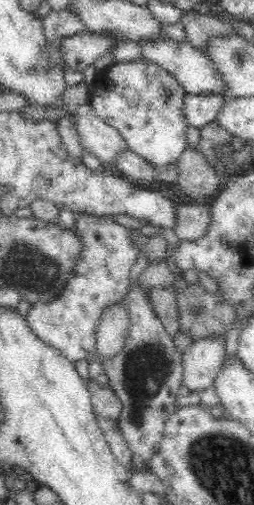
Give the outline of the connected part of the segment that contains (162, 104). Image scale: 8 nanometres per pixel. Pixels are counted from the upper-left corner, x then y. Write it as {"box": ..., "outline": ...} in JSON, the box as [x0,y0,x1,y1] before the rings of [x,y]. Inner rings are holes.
{"box":[89,60,186,170],"outline":[[[148,60],[127,62],[114,62],[102,72],[99,72],[89,92],[89,101],[93,104],[95,113],[106,124],[116,129],[124,139],[125,146],[134,154],[140,156],[154,170],[160,170],[169,164],[174,164],[186,150],[186,121],[182,119],[182,100],[185,98],[184,90],[180,84],[156,63]]]}

